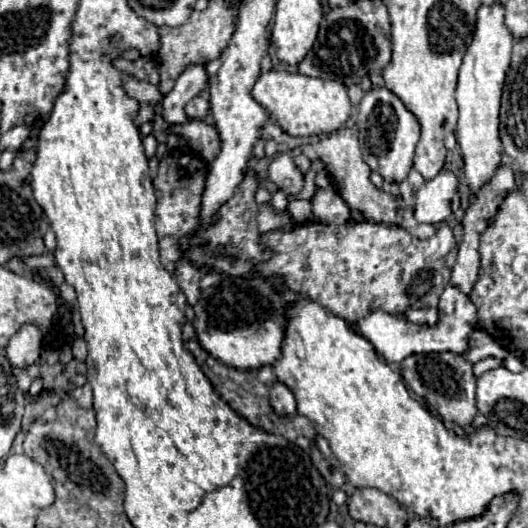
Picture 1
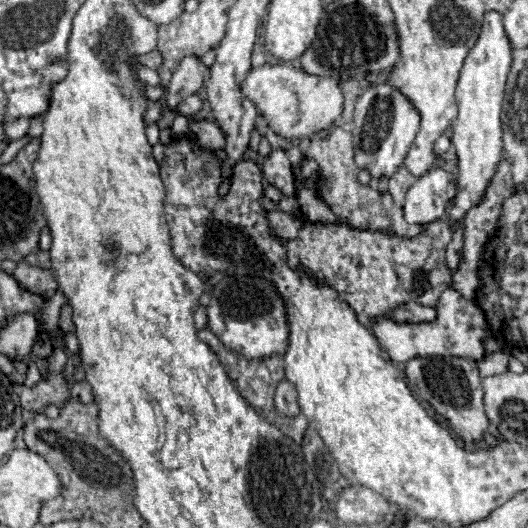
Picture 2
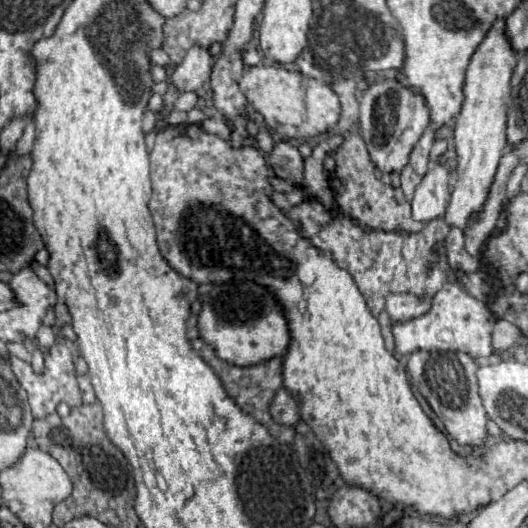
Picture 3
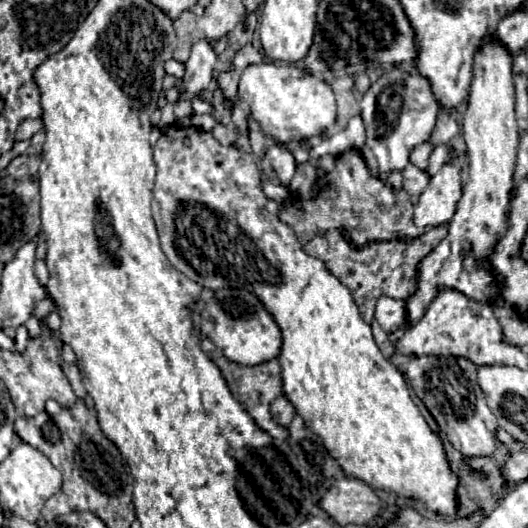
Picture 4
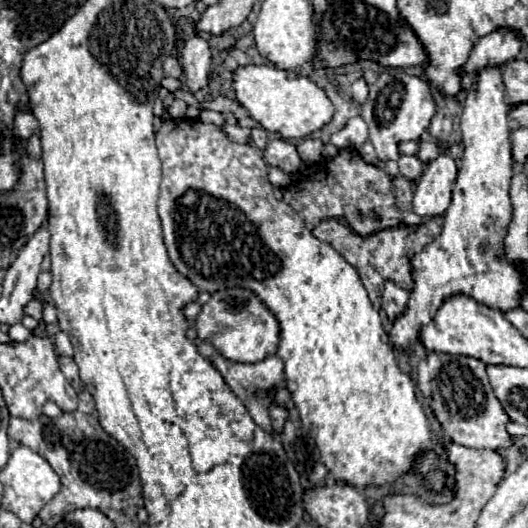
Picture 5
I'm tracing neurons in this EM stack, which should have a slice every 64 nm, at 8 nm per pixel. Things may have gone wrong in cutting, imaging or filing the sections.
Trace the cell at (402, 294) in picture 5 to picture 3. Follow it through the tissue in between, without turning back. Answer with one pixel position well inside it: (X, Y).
(401, 309)

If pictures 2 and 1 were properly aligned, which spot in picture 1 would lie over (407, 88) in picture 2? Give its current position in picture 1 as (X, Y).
(409, 88)

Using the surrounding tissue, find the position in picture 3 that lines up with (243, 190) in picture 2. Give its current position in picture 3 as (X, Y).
(243, 184)

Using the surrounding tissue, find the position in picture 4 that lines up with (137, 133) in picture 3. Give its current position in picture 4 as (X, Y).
(141, 139)

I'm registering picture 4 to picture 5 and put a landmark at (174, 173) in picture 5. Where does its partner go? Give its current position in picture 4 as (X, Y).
(168, 176)

